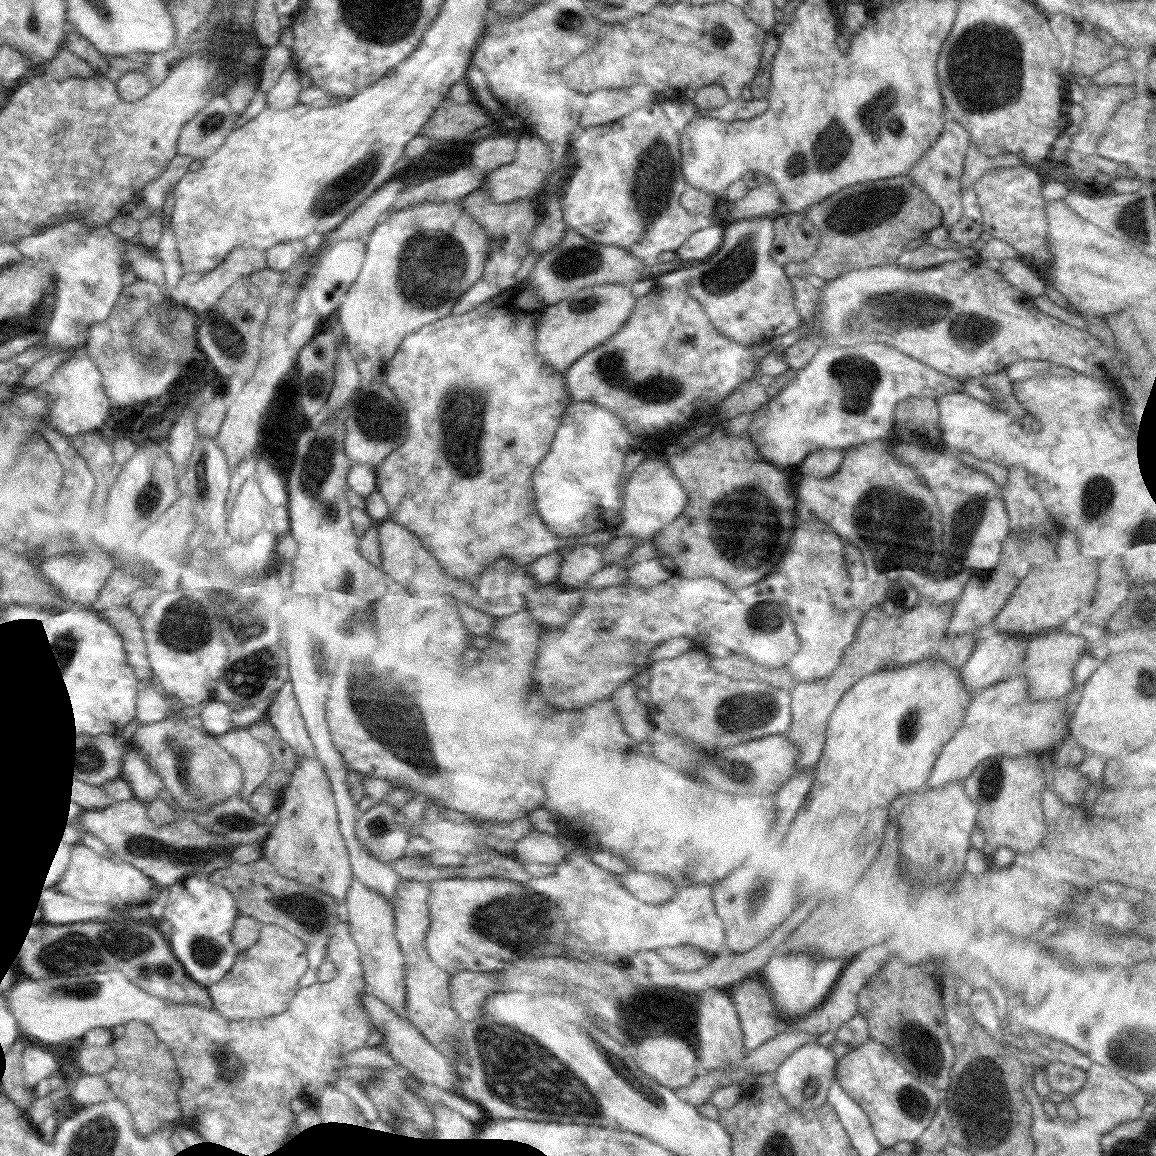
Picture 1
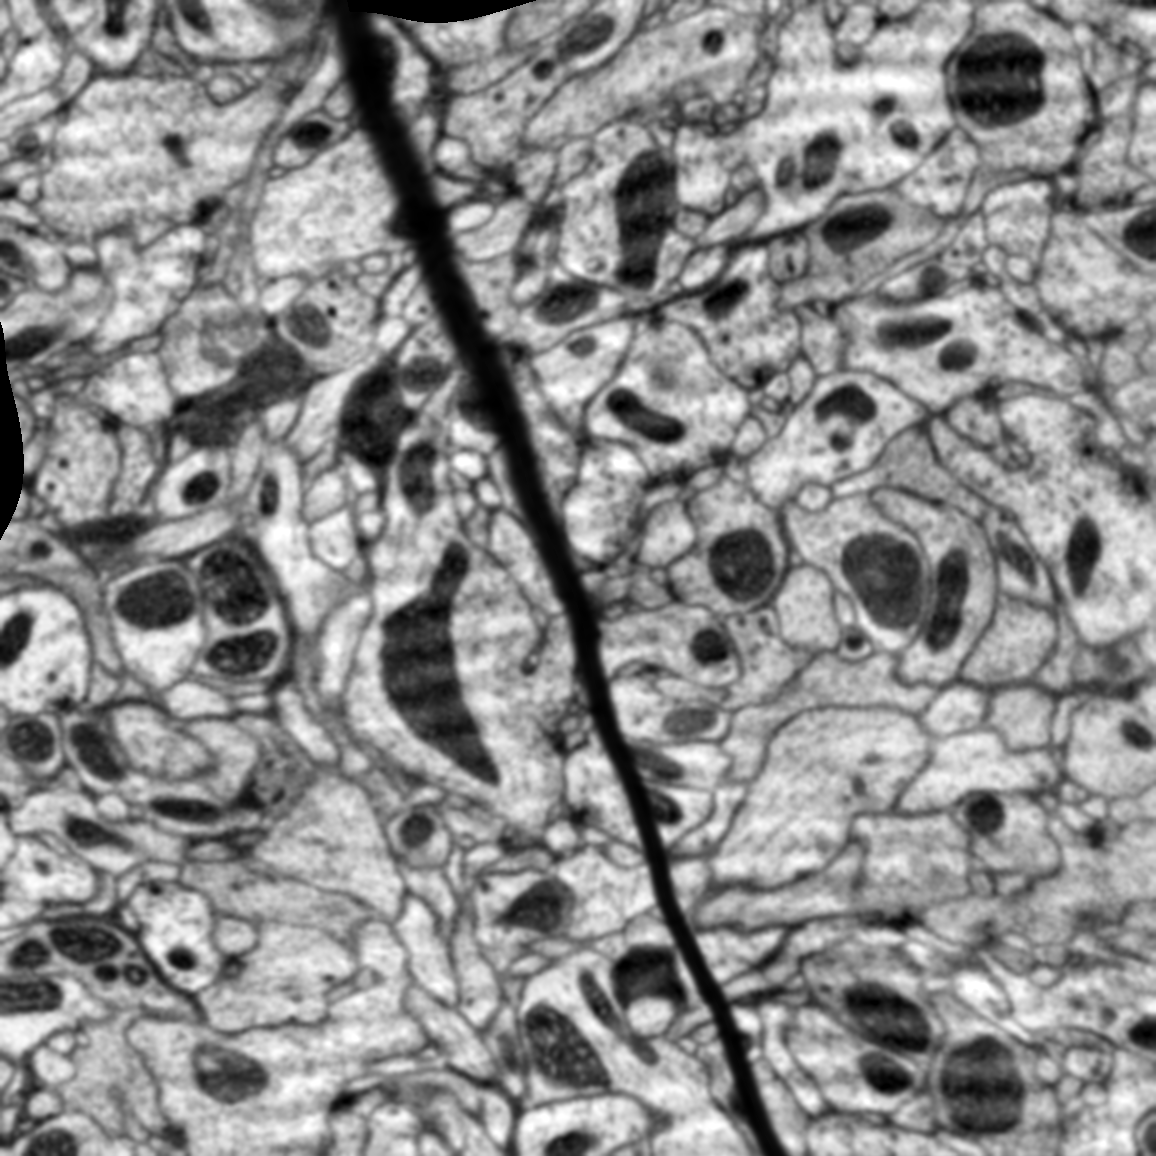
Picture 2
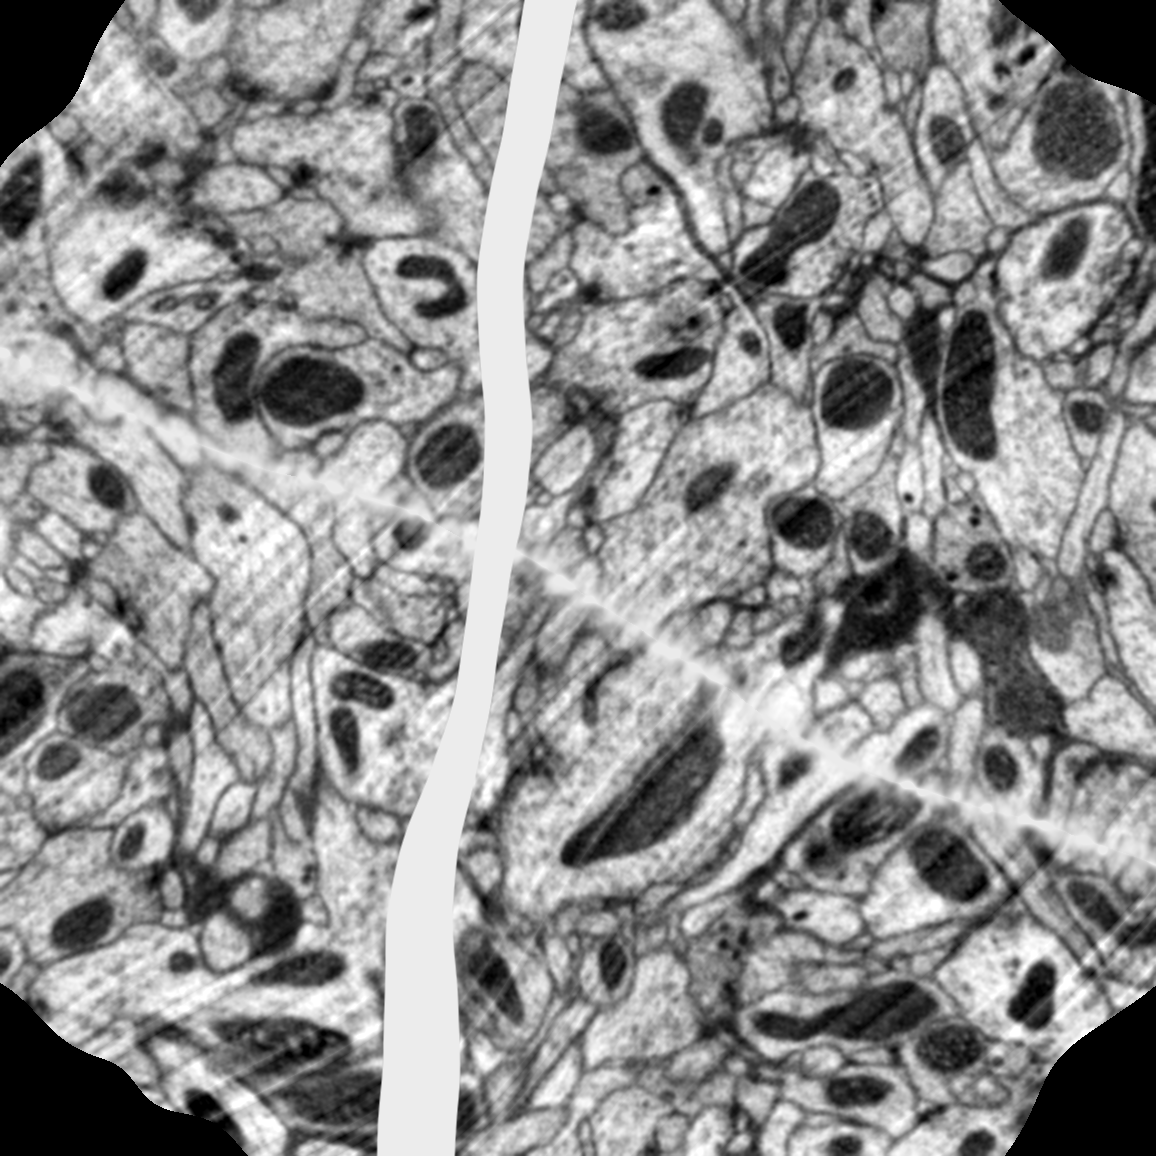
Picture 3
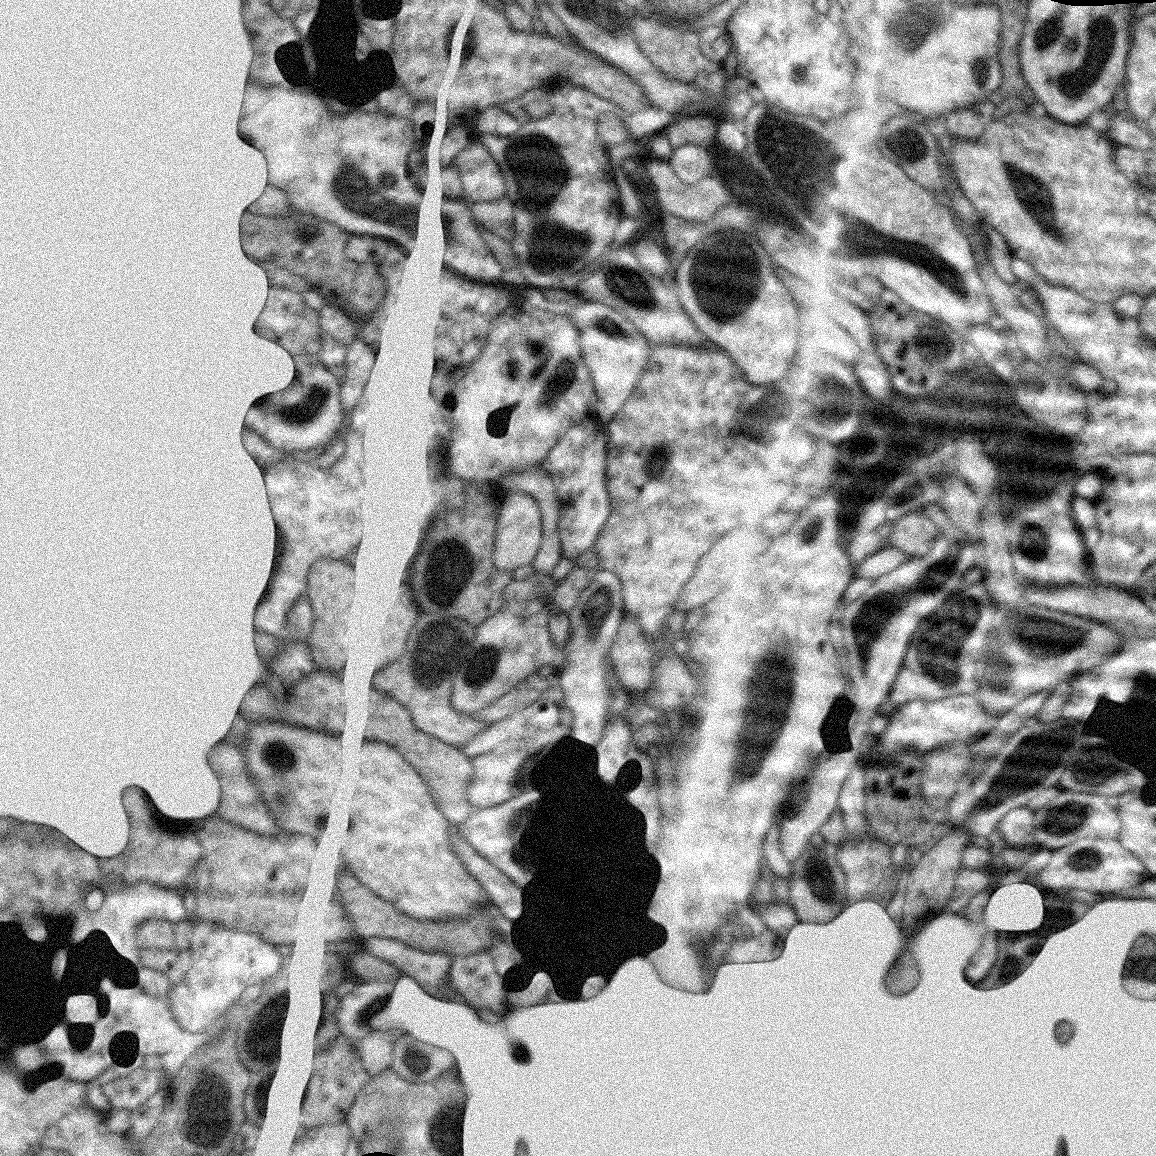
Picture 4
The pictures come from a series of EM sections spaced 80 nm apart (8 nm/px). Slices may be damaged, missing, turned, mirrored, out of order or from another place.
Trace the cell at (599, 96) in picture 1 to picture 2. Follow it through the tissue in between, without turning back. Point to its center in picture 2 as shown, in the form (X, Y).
(576, 154)

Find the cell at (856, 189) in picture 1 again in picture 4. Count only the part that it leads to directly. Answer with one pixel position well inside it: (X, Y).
(305, 246)

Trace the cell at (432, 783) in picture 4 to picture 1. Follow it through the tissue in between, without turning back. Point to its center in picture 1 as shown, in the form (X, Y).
(878, 642)

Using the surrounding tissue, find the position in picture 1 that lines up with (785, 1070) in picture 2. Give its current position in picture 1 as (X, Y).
(844, 1118)

